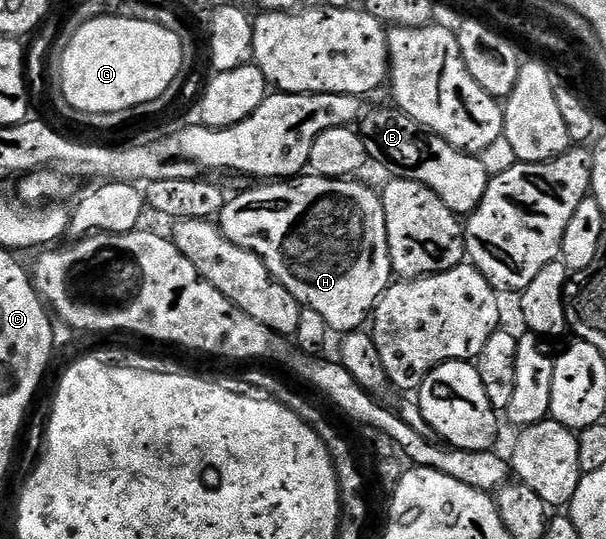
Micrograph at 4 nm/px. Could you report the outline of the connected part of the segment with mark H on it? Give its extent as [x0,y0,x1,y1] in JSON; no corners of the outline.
[216,175,392,335]

